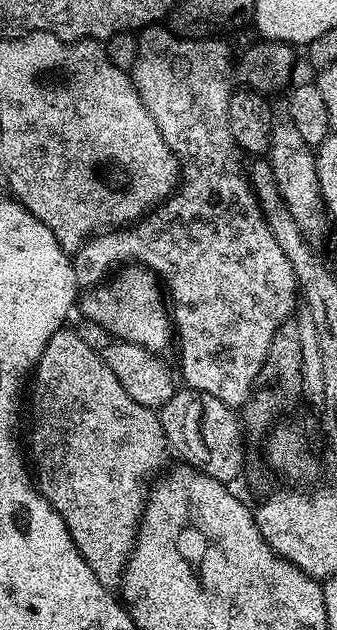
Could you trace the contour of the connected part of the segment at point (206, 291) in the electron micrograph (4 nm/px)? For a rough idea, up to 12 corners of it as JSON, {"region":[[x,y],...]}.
{"region":[[137,36],[183,183],[72,255],[158,277],[184,383],[237,410],[299,293],[237,161],[221,38]]}

